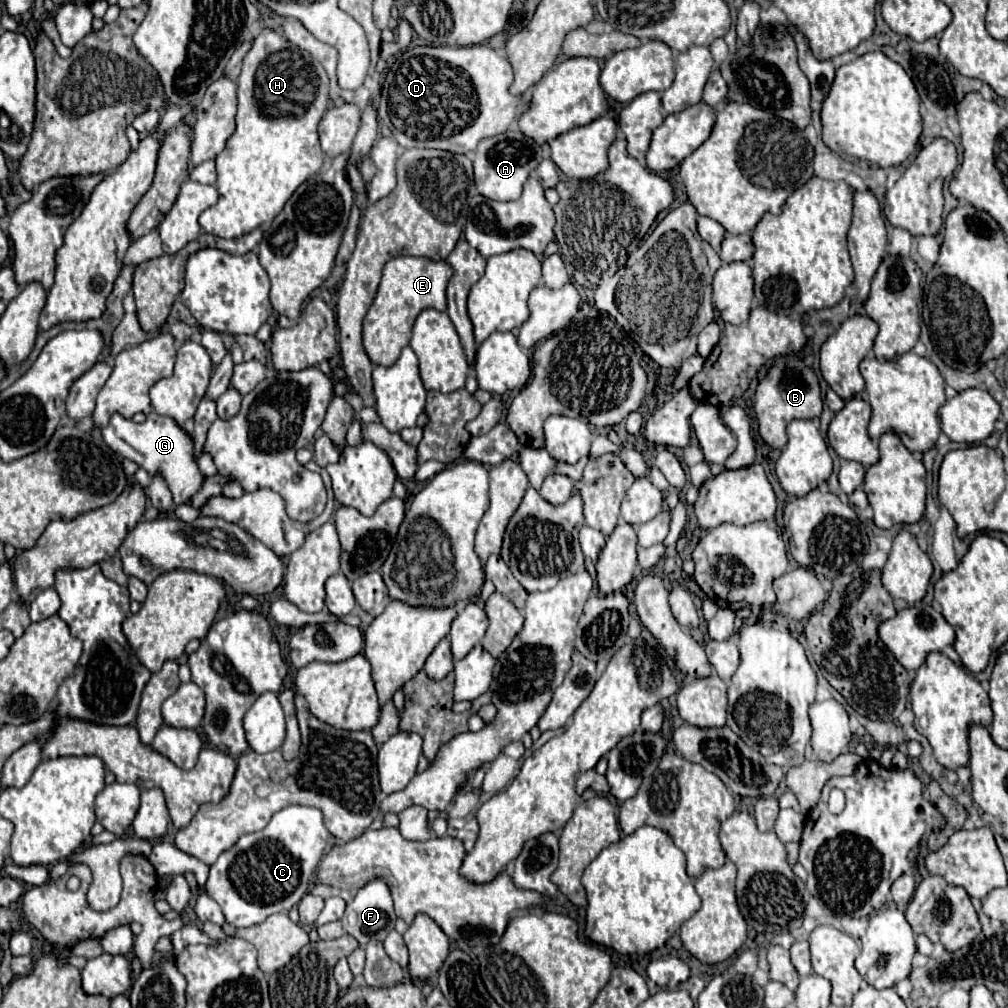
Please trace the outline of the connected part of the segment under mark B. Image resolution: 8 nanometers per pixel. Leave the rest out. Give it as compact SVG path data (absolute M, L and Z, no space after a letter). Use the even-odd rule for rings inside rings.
M799 355L777 357L771 363L765 379L759 381L757 385L753 407L759 423L759 435L769 447L781 449L787 443L785 427L787 423L791 423L791 419L815 419L821 415L823 401L821 401L819 379L813 373L813 369L801 361Z

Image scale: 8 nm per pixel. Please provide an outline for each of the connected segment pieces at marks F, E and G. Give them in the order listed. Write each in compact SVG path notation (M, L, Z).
M379 879L367 883L347 905L341 919L345 933L357 939L361 947L369 941L383 941L395 929L395 911L387 885Z
M409 255L393 257L385 265L377 297L363 319L363 347L371 363L391 367L397 361L401 349L409 343L413 321L419 315L419 311L431 307L439 311L447 309L445 287L451 273L453 269L447 265L447 261L429 261L423 257Z
M155 411L147 415L145 423L133 423L131 419L123 419L121 415L113 415L109 425L101 429L103 441L121 457L135 461L139 467L143 467L151 477L159 475L165 479L167 487L173 493L175 505L189 503L193 495L197 495L203 489L205 475L201 473L195 455L193 455L193 439L171 419L161 417Z

